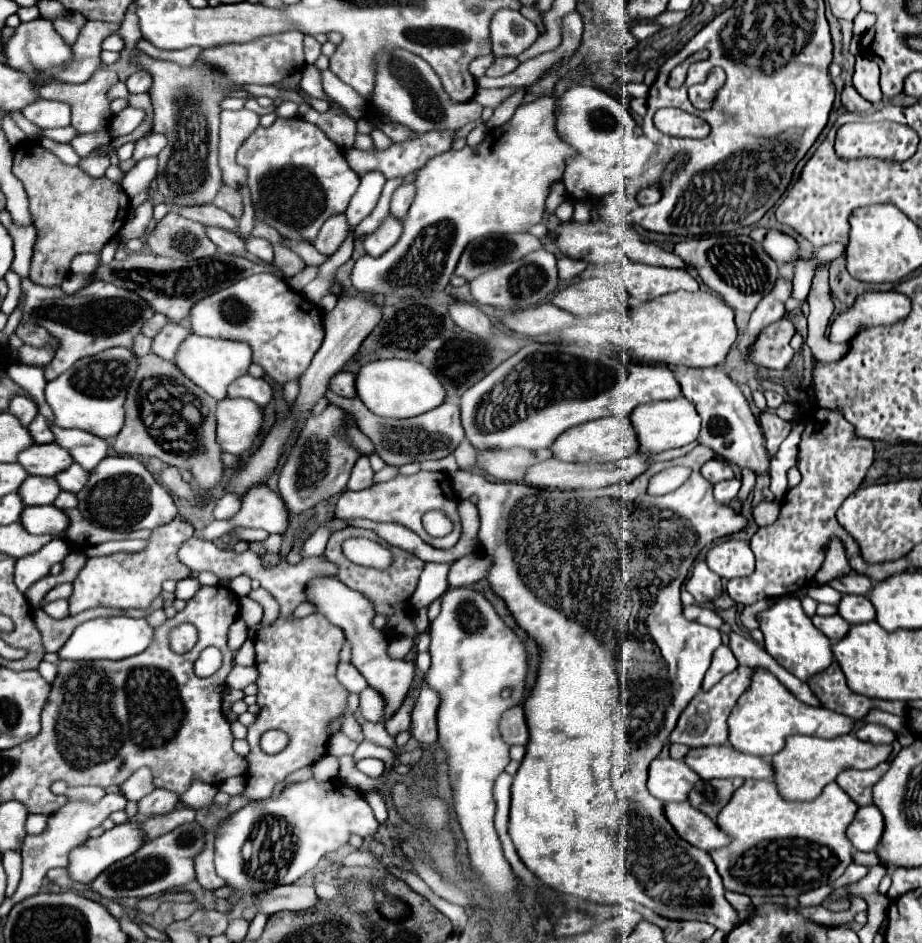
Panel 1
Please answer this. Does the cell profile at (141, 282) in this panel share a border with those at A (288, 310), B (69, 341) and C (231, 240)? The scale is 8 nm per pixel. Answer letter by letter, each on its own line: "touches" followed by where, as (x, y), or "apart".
A: touches (229, 285)
B: touches (130, 291)
C: touches (223, 253)

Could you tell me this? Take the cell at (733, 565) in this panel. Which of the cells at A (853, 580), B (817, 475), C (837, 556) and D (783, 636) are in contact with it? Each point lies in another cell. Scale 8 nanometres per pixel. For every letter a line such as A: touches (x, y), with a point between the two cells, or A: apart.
A: apart
B: touches (753, 569)
C: apart
D: apart

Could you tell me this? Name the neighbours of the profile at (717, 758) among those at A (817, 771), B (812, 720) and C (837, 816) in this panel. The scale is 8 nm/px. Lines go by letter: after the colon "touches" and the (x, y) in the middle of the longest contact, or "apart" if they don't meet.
A: touches (771, 768)
B: touches (746, 753)
C: touches (758, 779)

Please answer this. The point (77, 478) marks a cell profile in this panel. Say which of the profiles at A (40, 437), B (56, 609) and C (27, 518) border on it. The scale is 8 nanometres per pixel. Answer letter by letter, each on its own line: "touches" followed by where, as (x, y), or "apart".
A: apart
B: apart
C: apart

